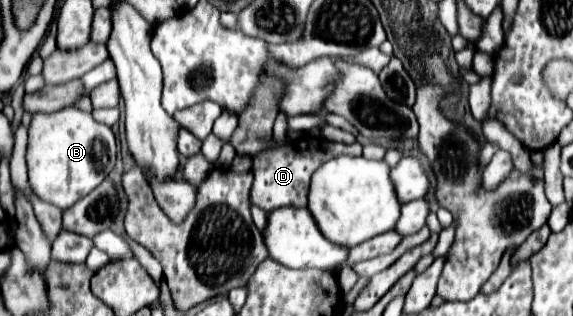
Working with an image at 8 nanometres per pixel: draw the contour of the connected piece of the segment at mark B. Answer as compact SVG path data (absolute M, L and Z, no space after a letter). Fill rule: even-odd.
M66 107L58 109L58 113L36 113L28 127L28 151L26 151L26 163L28 163L28 175L30 185L34 193L62 211L72 207L78 199L88 195L98 183L106 179L106 175L114 169L116 161L116 139L108 125L98 123L92 113L84 113L78 107Z

